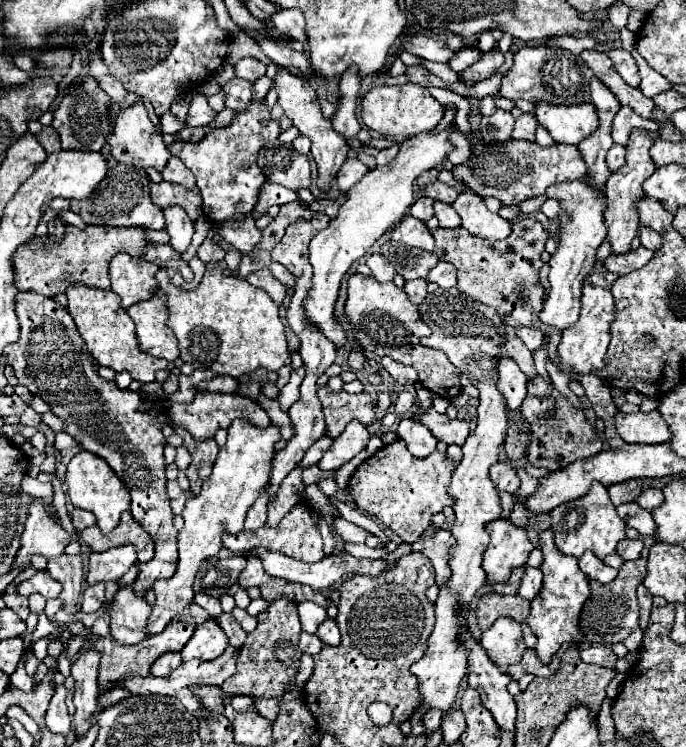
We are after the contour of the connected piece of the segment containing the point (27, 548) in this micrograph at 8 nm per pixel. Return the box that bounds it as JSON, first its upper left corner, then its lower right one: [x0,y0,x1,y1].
[13,499,71,567]

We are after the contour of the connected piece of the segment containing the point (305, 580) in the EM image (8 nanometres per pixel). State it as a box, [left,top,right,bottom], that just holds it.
[257,547,391,591]

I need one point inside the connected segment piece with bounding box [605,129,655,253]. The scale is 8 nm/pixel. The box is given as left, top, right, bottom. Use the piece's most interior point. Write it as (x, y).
(623, 189)

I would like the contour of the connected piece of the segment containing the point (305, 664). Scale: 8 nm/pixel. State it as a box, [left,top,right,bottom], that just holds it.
[295,655,313,689]

